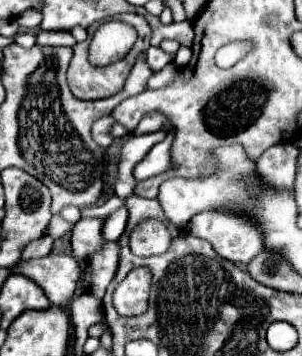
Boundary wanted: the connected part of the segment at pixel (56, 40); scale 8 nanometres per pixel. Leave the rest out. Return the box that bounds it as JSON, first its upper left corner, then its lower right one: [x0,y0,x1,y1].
[37,30,75,46]

